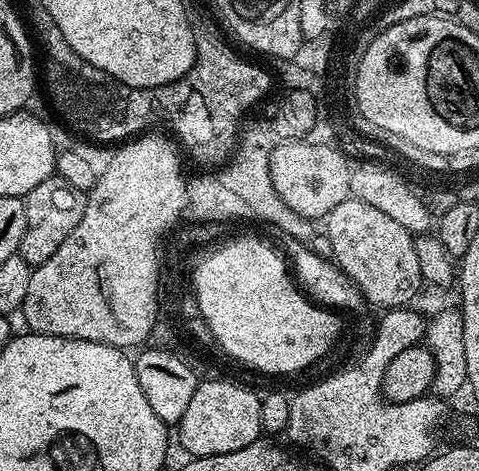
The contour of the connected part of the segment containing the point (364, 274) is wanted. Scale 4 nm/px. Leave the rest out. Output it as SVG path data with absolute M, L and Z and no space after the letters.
M353 198L340 202L340 206L336 206L324 218L324 225L326 224L326 240L330 243L329 255L332 257L339 267L342 268L344 274L348 278L355 281L359 290L362 291L363 298L367 305L375 304L378 310L389 310L392 308L400 308L411 303L410 299L418 292L418 287L423 287L424 281L420 274L420 261L416 258L416 248L414 246L414 236L408 230L404 230L404 226L400 226L400 222L396 222L396 218L388 218L388 214L383 214L381 210L374 209L373 206L368 206L368 202L360 202Z

